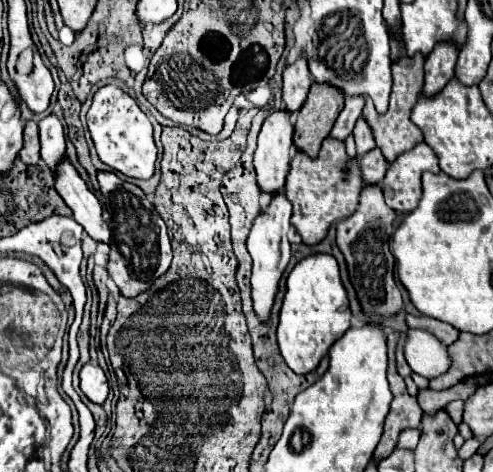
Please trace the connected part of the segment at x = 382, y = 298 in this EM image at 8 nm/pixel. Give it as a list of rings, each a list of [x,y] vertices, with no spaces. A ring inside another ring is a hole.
[[[365,184],[357,212],[337,224],[337,244],[347,260],[351,282],[367,314],[395,314],[401,308],[401,290],[395,282],[395,256],[389,248],[395,218],[397,212],[385,204],[379,184]]]

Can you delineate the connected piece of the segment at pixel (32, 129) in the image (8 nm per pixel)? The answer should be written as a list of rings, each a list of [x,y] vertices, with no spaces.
[[[35,122],[25,124],[25,144],[23,144],[23,150],[19,152],[19,158],[25,164],[33,164],[33,166],[41,160],[41,156],[39,156],[39,128]]]

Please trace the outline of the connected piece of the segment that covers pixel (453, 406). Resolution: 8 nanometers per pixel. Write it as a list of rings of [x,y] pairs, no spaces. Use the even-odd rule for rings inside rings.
[[[453,400],[453,402],[449,402],[447,406],[445,406],[445,410],[449,412],[449,416],[453,418],[453,422],[457,424],[457,422],[461,422],[461,416],[463,416],[463,400]]]

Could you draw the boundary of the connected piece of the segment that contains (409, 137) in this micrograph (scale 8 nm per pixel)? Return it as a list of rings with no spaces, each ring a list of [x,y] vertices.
[[[399,32],[399,46],[401,46],[401,58],[395,60],[395,64],[393,64],[393,92],[391,92],[391,100],[389,100],[389,110],[385,114],[375,112],[371,98],[367,98],[365,108],[363,108],[363,116],[375,134],[375,142],[383,150],[385,158],[389,162],[393,162],[401,152],[407,152],[411,146],[415,146],[421,140],[421,130],[411,122],[409,114],[417,100],[417,94],[423,90],[425,56],[407,56],[407,52],[403,52],[403,34],[401,32]]]

